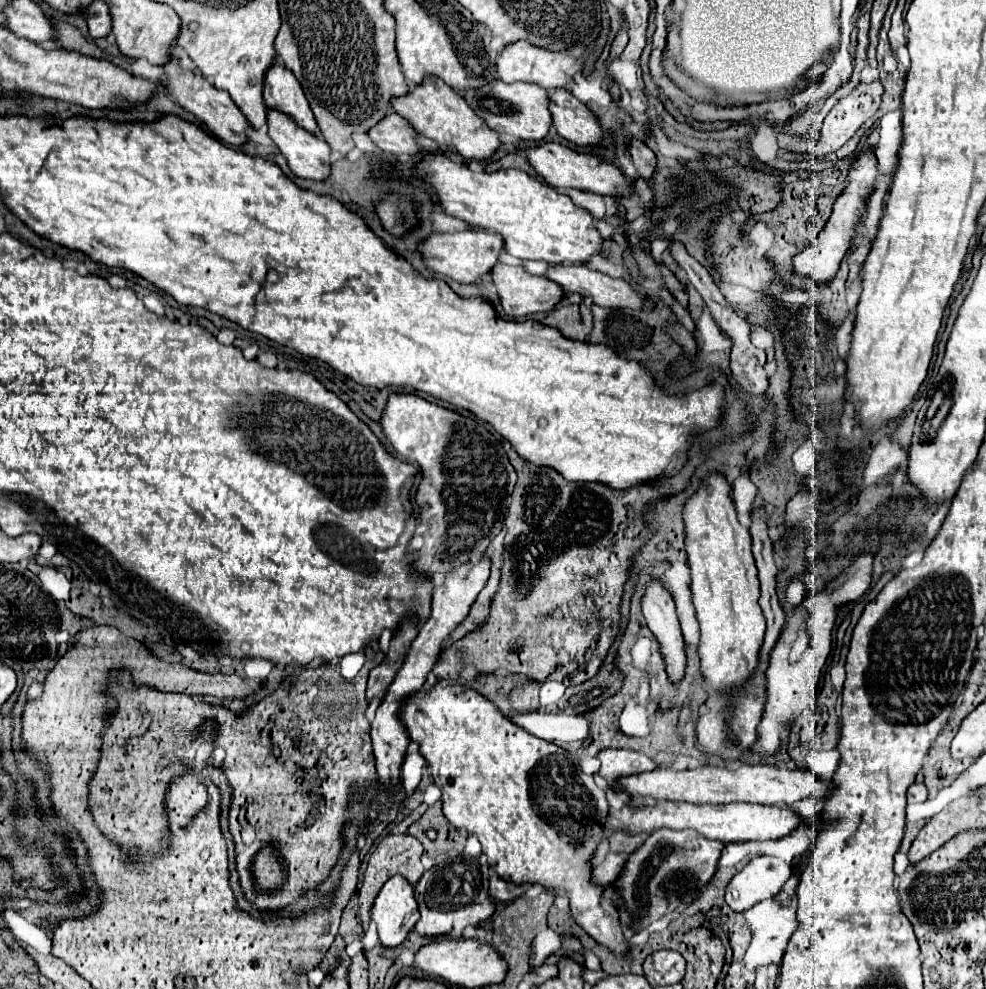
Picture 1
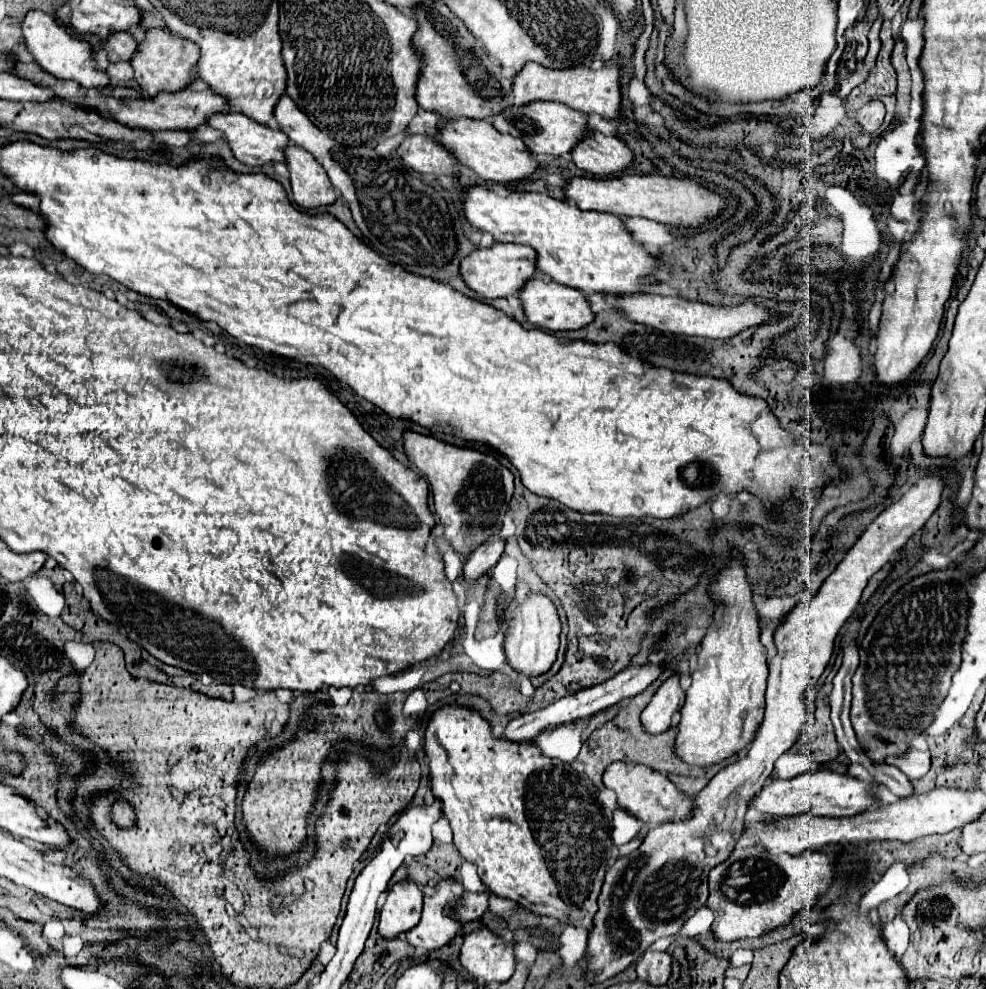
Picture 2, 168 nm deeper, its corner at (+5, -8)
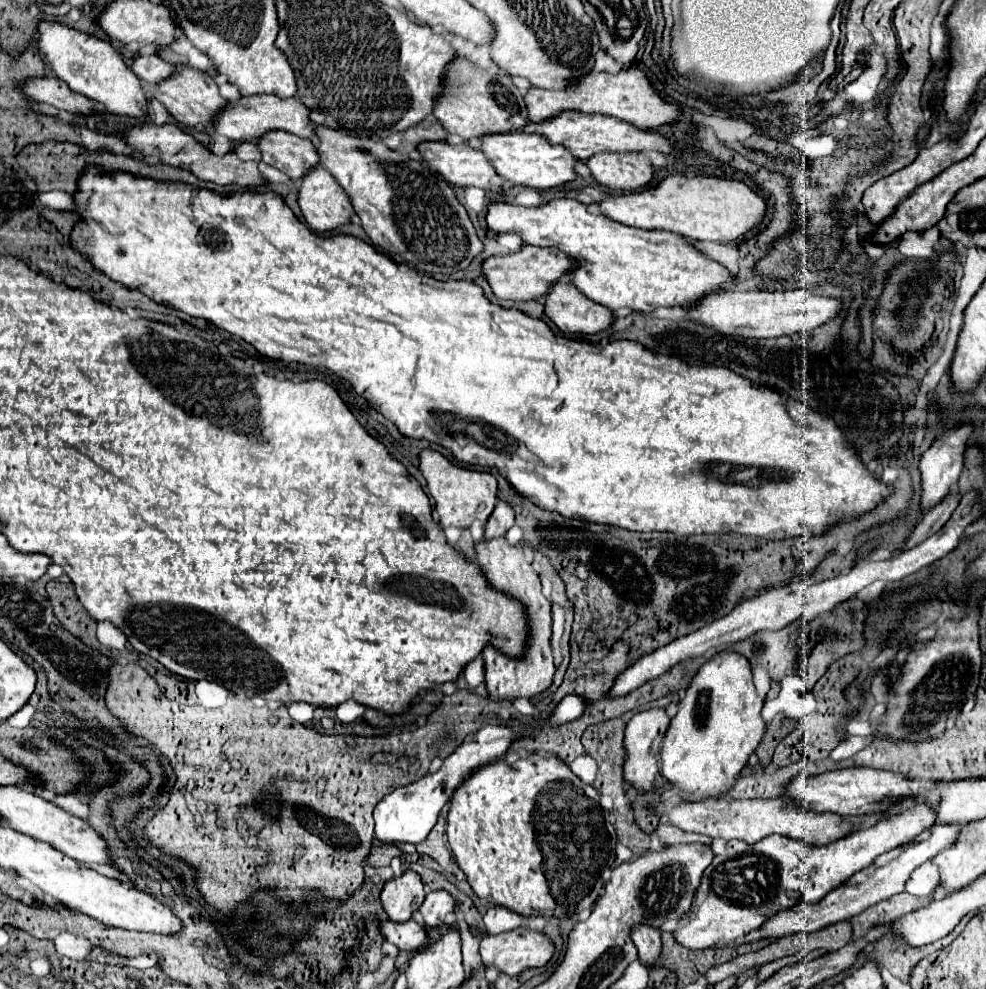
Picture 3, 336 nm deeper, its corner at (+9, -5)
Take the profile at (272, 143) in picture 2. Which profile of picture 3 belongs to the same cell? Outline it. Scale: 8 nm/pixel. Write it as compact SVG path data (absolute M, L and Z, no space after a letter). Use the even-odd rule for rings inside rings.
M271 131L259 143L263 163L279 169L293 181L301 181L313 167L319 165L319 153L311 139Z

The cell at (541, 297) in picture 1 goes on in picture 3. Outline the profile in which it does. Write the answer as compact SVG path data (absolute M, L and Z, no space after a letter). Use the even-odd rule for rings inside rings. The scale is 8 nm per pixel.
M559 279L545 295L545 313L563 333L601 333L613 325L613 311L585 297L575 285Z

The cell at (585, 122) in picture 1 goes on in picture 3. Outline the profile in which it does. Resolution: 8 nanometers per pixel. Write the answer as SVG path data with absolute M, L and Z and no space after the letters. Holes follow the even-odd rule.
M605 153L587 159L585 163L599 185L609 187L613 191L621 189L623 193L647 187L655 175L651 159L643 153L625 153L625 155Z

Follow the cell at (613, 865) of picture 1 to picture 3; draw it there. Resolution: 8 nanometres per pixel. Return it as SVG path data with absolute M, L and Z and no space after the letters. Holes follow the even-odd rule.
M659 825L655 835L659 835L665 843L669 845L677 845L677 843L705 843L705 835L695 835L695 833L685 833L673 825Z

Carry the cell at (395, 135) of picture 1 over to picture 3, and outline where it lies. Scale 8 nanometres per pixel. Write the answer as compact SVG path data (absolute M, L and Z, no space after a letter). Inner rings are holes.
M421 143L419 153L425 163L439 171L451 185L479 187L493 193L501 193L505 189L491 161L481 151L475 151L465 143Z

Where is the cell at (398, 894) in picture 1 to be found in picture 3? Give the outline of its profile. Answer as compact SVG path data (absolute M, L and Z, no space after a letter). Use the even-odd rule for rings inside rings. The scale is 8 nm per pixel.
M405 871L401 877L389 879L381 891L383 909L393 921L409 921L423 899L425 889L415 871Z

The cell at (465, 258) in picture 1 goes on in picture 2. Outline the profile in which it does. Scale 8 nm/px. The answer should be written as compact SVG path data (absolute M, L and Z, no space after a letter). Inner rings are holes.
M495 242L489 248L477 248L473 250L473 254L465 256L459 262L459 274L475 294L483 298L505 298L509 294L517 294L521 282L525 282L525 278L531 278L535 274L533 256L535 254L533 250L529 250L529 246Z

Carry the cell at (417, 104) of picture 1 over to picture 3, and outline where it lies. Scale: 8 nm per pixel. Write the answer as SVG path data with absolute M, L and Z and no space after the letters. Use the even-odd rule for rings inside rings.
M515 131L509 135L489 135L481 139L481 143L483 143L481 151L489 155L489 161L493 163L497 173L513 185L523 185L523 187L545 191L545 189L559 187L559 185L565 185L577 179L575 163L579 159L571 155L563 145L551 145L541 133Z

